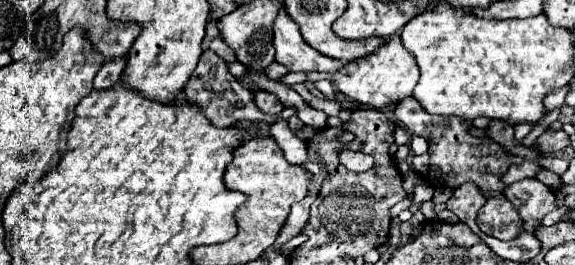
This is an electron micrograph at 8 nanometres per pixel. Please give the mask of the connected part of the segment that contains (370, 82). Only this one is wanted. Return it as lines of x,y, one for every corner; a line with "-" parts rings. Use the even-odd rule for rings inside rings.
394,34
376,52
348,62
342,70
338,70
338,76
332,76
332,78
338,90
344,92
348,98
380,110
410,96
418,82
418,76
420,74
418,74
416,58
410,56
410,52
402,46
400,34

